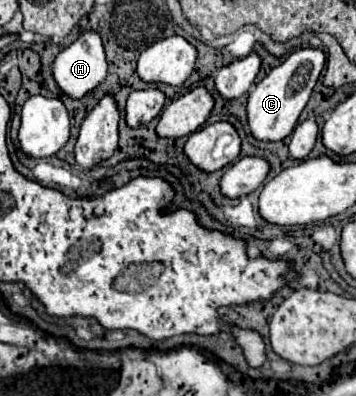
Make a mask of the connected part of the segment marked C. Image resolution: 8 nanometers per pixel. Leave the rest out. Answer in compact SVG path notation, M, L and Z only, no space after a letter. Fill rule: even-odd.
M314 47L298 49L290 53L282 65L274 67L258 85L254 85L246 103L248 129L254 139L282 141L294 131L298 117L306 107L310 93L320 77L320 71L324 69L324 61L326 61L326 55L320 49L314 49Z

